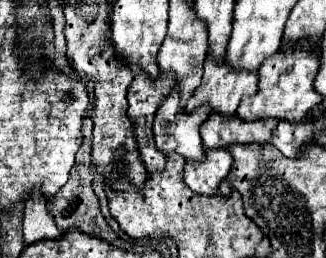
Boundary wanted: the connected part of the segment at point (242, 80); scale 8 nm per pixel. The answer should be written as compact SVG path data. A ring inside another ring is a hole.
M204 62L202 84L190 96L186 112L194 112L196 108L208 104L216 114L224 118L236 116L236 108L242 98L254 96L258 88L256 72L230 72L226 64L218 68L218 64Z

